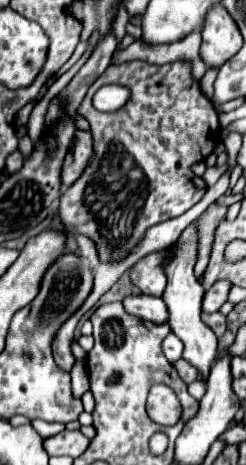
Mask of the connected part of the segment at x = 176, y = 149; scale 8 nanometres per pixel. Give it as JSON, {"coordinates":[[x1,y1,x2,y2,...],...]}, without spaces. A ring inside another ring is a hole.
{"coordinates":[[128,61,120,65,108,65,102,77,90,85,84,101,80,103,78,115,86,117,90,123,94,155,90,157,82,177,62,193,58,217,64,225,74,227,78,233,88,235,96,243,100,261,120,261,136,247,148,227,182,215,204,197,206,183,196,177,190,167,198,161,204,161,214,151,214,145,220,137,218,113,212,101,202,93,198,81,192,77,192,65,188,61,174,61,166,65],[108,83,128,87,132,97,122,109,114,113,100,113,92,107,92,95]]}

